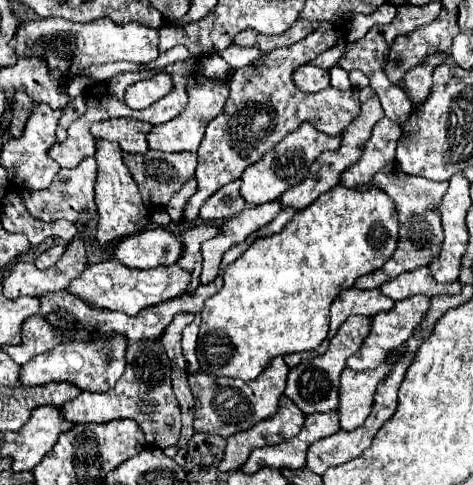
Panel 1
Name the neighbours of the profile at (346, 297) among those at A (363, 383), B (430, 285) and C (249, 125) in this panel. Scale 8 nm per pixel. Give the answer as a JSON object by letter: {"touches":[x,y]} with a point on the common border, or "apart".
{"A":"apart","B":{"touches":[386,295]},"C":"apart"}

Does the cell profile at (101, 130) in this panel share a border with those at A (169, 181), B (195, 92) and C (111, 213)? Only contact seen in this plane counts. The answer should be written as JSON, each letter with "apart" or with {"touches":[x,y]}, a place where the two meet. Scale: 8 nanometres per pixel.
{"A":{"touches":[136,153]},"B":{"touches":[146,138]},"C":{"touches":[112,141]}}

